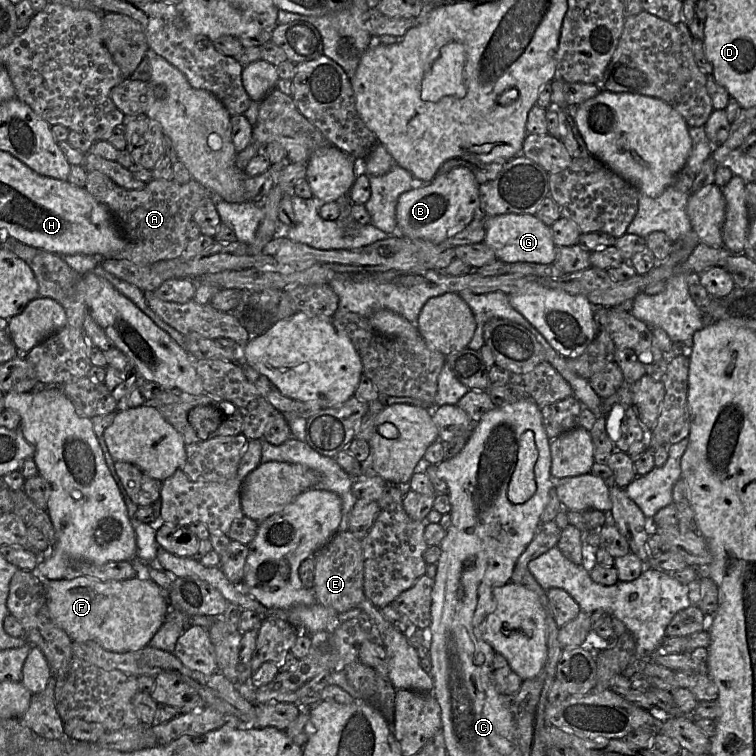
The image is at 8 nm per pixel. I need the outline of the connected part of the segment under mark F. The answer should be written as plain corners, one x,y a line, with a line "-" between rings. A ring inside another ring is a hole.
84,575
63,580
44,580
47,604
52,621
74,642
94,641
105,650
124,653
137,651
147,646
163,624
170,609
164,591
151,579
137,577
127,580
101,581

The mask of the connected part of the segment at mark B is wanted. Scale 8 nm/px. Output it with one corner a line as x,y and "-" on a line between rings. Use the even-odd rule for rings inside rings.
461,166
436,175
427,185
402,193
396,207
397,229
401,236
440,244
462,231
480,209
479,184
472,170

